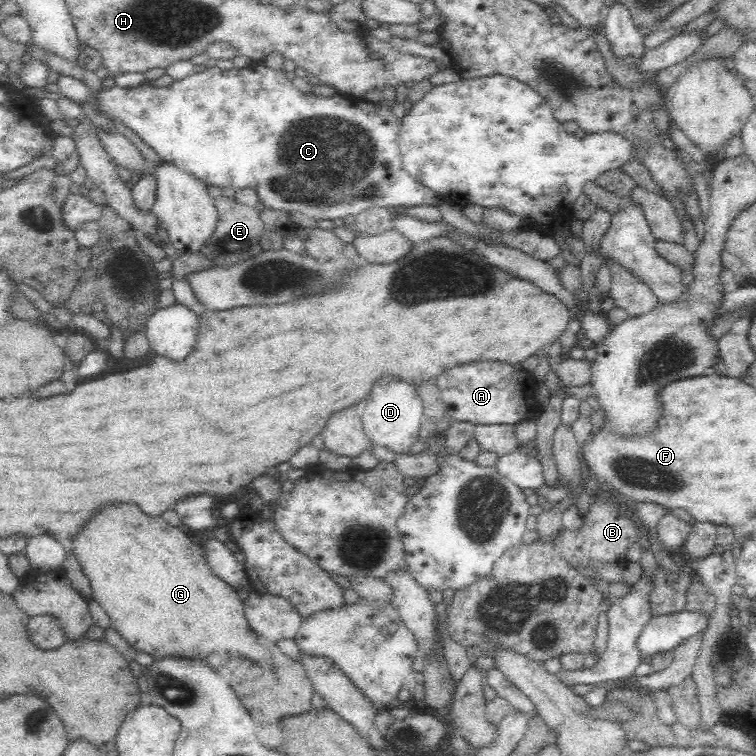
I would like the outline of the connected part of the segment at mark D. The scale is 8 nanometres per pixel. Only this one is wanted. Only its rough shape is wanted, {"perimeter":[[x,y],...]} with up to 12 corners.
{"perimeter":[[394,376],[361,401],[374,446],[406,454],[418,441],[423,406],[413,384]]}

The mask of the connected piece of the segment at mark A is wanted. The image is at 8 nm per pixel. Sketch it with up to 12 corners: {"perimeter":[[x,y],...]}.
{"perimeter":[[476,360],[436,377],[447,414],[472,424],[534,417],[538,380]]}

